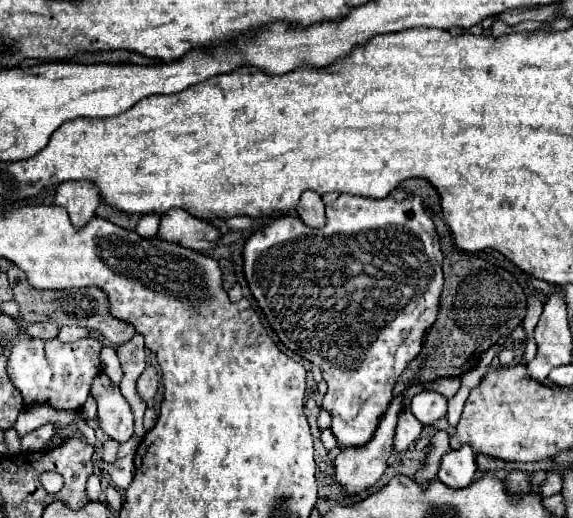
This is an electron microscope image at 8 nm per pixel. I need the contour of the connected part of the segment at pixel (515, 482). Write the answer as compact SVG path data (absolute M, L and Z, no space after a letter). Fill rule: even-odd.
M510 472L506 478L506 486L510 488L510 492L516 496L522 496L522 492L530 492L530 484L528 484L528 474L526 472Z

